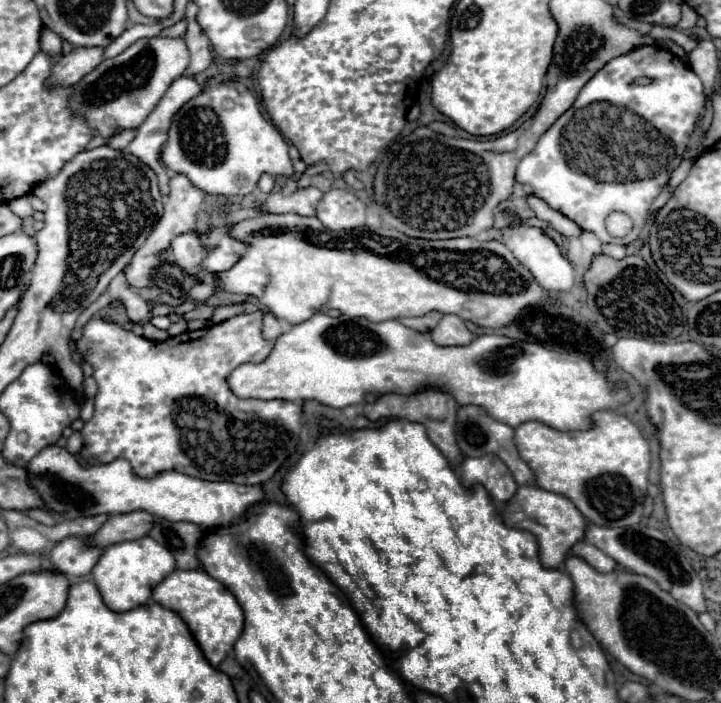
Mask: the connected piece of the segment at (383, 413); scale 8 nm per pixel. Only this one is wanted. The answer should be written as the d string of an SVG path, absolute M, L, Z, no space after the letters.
M426 387L418 393L412 393L412 395L398 395L398 393L386 393L386 395L380 395L374 403L366 403L364 405L364 415L370 419L370 421L378 421L378 419L408 419L408 421L422 421L428 429L428 437L430 441L450 459L450 463L458 465L462 461L462 451L458 449L456 445L456 437L454 437L454 425L456 425L456 411L458 411L458 403L456 399L446 393L446 391L440 391L436 387Z

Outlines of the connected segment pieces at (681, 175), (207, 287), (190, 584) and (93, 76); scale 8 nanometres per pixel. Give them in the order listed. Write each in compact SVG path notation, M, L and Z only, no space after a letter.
M686 157L686 159L674 169L674 173L672 173L672 177L670 177L670 185L676 187L678 183L682 183L682 181L686 179L688 171L692 169L692 165L694 165L694 157Z
M198 283L196 287L192 287L192 291L188 291L188 297L196 301L206 301L212 293L214 293L214 287L210 283Z
M174 569L162 583L154 587L152 599L164 605L166 609L172 609L184 619L184 623L188 625L190 633L194 635L198 647L202 649L204 657L212 667L218 667L222 663L222 659L232 651L236 639L242 633L242 625L244 625L242 607L238 605L236 597L206 571Z
M180 37L138 39L124 53L102 61L92 73L74 85L70 105L86 117L90 127L100 135L114 135L132 127L140 127L156 107L164 91L188 67L188 49Z

